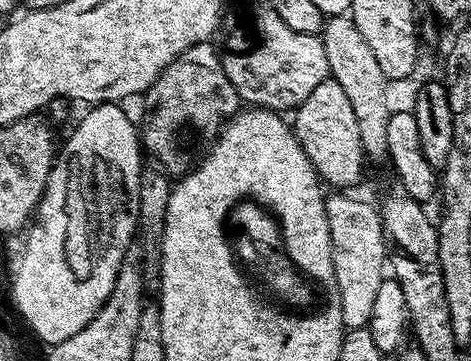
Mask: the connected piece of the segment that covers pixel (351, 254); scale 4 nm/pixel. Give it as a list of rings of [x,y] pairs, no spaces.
[[[331,193],[326,196],[326,201],[333,273],[337,293],[341,297],[341,321],[347,329],[366,327],[381,281],[389,271],[389,248],[383,235],[383,219],[374,202],[371,204],[363,199],[354,199],[351,193]]]

